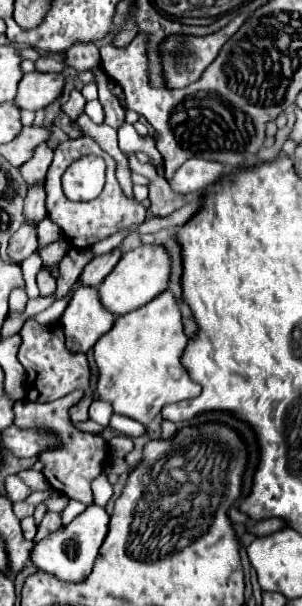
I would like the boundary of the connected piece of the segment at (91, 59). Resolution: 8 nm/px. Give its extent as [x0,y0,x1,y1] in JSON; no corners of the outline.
[63,43,97,73]

